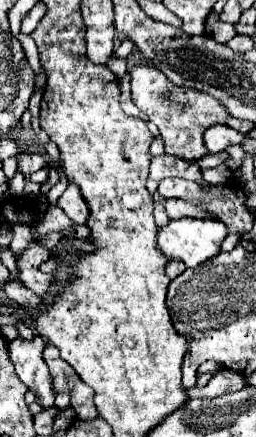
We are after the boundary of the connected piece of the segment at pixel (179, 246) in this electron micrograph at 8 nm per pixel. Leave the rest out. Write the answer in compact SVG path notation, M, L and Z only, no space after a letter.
M195 217L169 219L157 233L157 249L165 253L167 259L179 259L187 267L197 267L219 253L225 235L227 229L221 221Z

